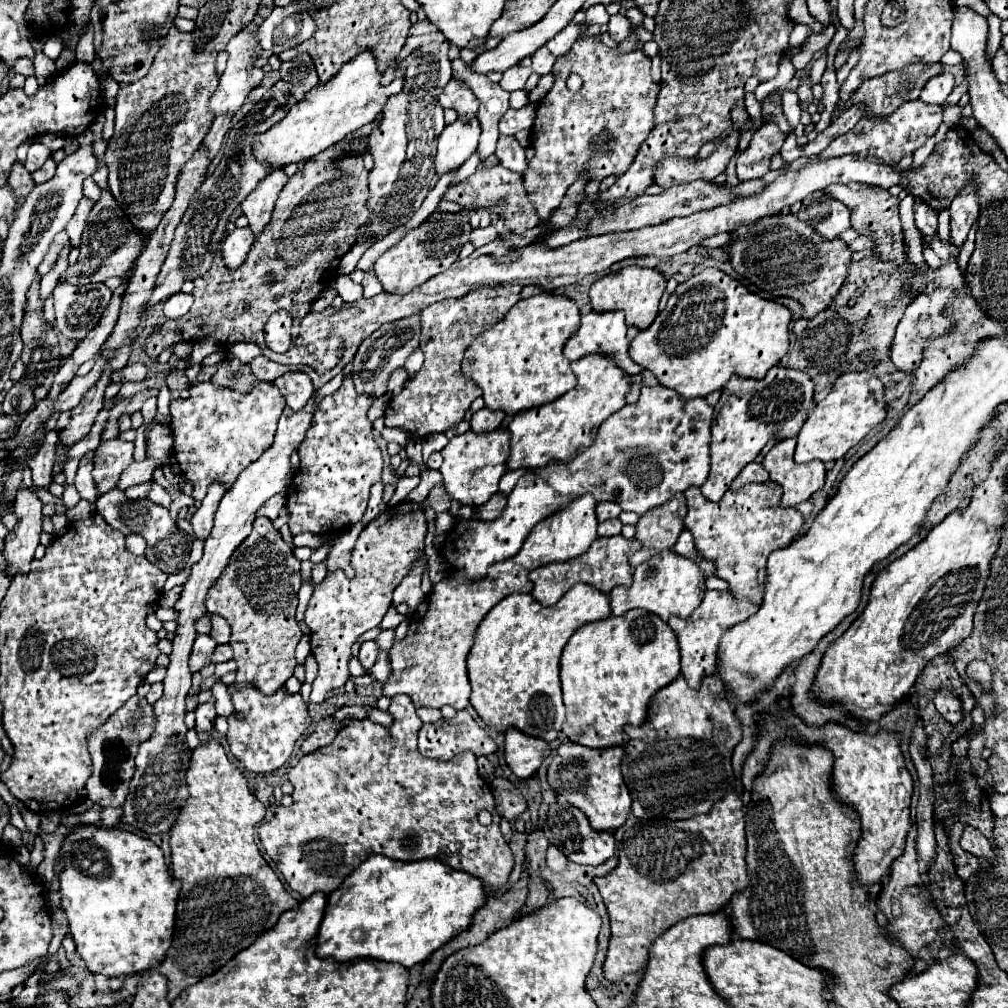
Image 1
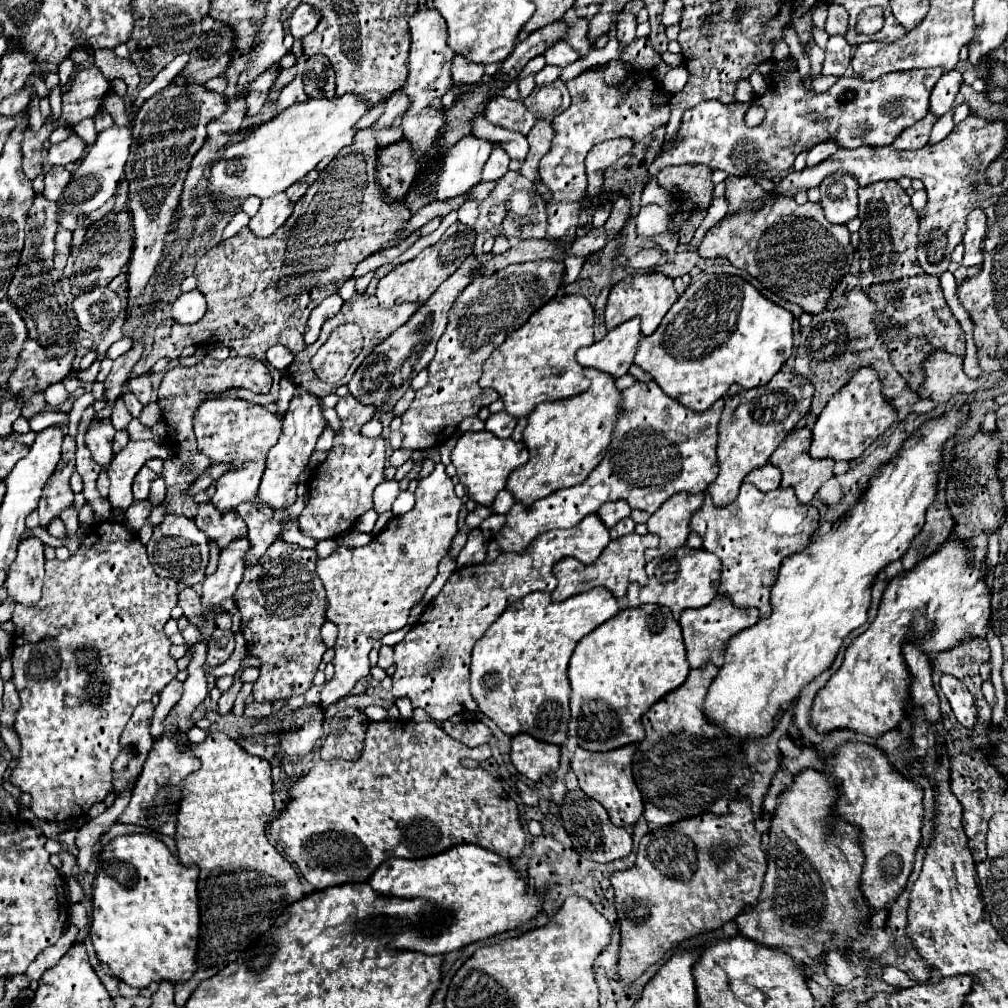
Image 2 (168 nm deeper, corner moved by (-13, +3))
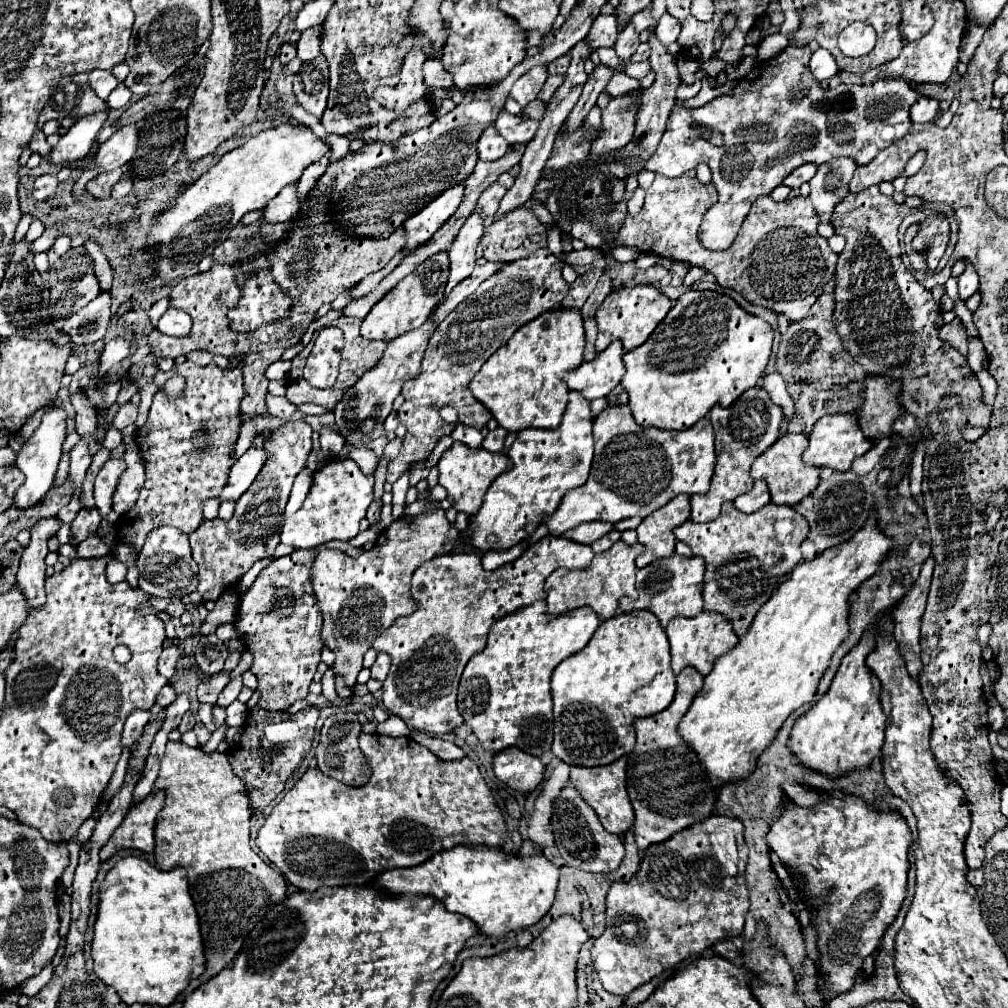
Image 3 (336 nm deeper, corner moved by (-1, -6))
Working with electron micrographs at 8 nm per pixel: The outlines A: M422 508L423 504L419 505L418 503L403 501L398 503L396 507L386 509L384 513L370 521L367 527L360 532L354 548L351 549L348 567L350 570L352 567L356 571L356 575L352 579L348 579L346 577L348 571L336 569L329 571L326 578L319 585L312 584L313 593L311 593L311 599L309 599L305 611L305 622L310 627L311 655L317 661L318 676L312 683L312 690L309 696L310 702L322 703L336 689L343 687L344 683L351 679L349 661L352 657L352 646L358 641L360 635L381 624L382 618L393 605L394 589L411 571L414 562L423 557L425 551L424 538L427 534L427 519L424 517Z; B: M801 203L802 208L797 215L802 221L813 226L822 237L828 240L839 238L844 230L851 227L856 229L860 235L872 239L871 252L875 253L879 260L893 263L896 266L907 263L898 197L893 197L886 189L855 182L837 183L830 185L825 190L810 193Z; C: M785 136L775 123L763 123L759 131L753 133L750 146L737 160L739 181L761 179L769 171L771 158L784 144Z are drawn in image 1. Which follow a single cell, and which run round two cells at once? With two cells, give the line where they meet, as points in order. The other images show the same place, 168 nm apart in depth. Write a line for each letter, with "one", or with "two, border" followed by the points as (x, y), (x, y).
A: one
B: two, border (824, 191), (840, 200), (846, 206), (849, 211), (849, 224), (851, 226)
C: one

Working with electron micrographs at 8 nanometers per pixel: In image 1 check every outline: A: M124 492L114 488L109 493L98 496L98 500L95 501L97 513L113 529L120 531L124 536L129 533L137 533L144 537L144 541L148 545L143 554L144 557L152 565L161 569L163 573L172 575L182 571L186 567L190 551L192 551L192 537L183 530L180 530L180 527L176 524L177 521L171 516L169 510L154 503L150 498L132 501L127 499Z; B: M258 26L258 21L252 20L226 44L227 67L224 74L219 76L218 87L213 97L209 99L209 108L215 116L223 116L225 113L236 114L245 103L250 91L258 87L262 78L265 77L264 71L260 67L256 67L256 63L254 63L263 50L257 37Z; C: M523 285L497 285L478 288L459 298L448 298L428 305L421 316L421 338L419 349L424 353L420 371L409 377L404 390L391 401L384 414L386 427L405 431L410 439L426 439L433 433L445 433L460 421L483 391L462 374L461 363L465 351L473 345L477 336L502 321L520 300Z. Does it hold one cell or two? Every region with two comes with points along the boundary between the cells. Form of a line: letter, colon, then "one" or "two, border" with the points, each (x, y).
A: one
B: one
C: one

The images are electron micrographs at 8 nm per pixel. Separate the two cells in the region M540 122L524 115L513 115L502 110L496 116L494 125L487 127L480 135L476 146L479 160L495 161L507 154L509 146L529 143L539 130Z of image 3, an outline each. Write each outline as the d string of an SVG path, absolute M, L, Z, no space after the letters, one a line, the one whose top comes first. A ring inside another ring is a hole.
M502 110L496 116L495 128L510 146L529 143L539 130L540 122L528 119L524 115L513 115L507 110Z
M495 125L487 127L476 144L479 160L495 161L507 154L510 143L497 132Z

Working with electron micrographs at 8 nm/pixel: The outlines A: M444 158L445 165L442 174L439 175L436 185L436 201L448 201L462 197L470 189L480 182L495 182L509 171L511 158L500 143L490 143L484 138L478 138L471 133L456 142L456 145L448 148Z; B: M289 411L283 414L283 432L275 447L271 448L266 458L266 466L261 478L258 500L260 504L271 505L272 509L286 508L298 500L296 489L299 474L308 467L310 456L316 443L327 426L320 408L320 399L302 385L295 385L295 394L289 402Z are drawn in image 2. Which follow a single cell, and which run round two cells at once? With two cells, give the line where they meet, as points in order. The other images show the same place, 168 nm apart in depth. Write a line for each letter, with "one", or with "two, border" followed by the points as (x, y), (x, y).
A: two, border (493, 144), (488, 157), (482, 165), (480, 181)
B: one

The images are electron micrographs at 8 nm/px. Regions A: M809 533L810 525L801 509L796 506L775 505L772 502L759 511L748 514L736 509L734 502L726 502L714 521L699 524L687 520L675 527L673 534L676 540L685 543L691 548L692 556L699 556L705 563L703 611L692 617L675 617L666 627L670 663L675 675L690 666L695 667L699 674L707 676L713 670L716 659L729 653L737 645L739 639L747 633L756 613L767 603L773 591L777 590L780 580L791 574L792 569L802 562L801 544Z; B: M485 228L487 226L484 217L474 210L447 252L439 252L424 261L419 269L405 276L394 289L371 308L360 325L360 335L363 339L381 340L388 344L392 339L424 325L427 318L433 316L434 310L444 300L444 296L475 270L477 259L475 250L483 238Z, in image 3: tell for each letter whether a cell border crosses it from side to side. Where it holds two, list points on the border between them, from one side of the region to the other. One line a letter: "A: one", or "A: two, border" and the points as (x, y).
A: two, border (703, 611), (719, 613), (740, 637)
B: two, border (447, 252), (449, 273), (444, 286), (444, 295)

